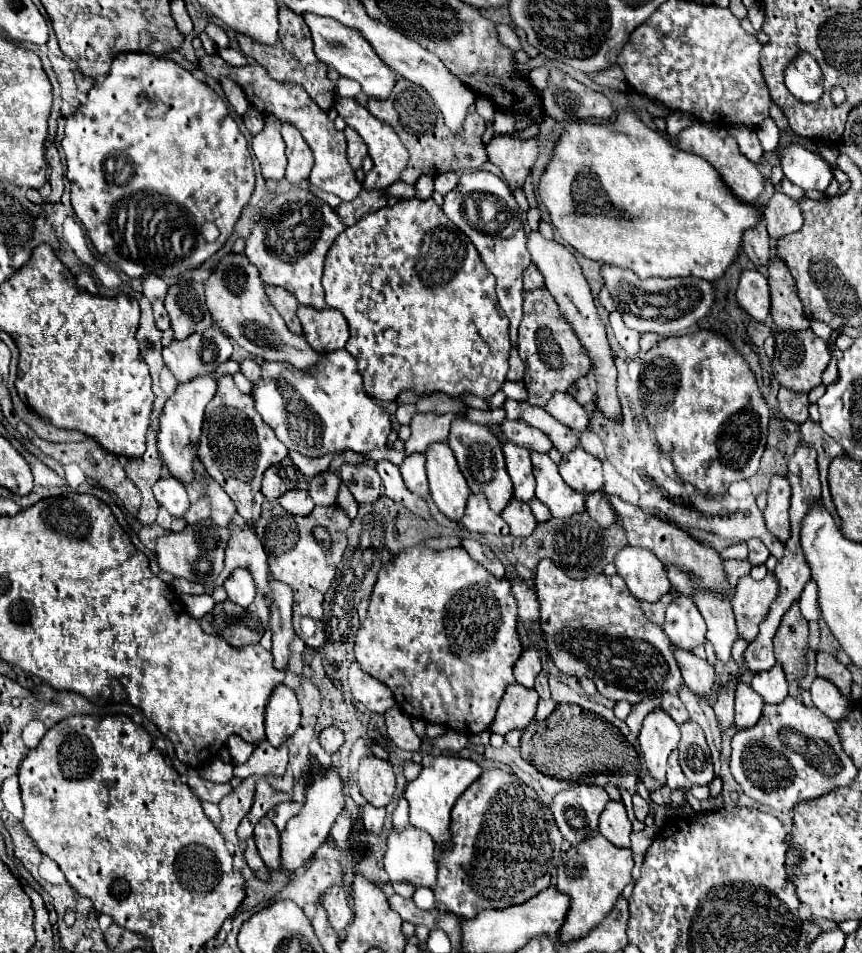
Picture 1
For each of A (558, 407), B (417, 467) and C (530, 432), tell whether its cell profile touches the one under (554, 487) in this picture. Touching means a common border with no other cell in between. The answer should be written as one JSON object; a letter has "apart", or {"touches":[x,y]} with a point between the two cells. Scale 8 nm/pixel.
{"A":"apart","B":"apart","C":{"touches":[538,452]}}

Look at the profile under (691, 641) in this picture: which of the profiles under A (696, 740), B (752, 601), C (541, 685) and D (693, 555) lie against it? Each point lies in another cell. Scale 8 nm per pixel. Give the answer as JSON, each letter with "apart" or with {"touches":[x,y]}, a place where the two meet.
{"A":"apart","B":"apart","C":"apart","D":{"touches":[683,593]}}

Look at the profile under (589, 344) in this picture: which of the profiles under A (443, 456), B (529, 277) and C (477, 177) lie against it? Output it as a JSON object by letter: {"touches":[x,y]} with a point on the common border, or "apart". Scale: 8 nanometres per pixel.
{"A":"apart","B":{"touches":[539,271]},"C":{"touches":[528,249]}}

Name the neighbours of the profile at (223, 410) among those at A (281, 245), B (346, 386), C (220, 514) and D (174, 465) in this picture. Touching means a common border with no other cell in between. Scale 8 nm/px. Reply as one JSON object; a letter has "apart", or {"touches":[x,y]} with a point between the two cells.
{"A":"apart","B":{"touches":[266,423]},"C":{"touches":[225,492]},"D":{"touches":[205,408]}}

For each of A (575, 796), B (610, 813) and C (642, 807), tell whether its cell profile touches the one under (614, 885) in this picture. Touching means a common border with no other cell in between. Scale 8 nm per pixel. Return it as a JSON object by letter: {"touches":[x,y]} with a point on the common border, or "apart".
{"A":{"touches":[584,839]},"B":{"touches":[611,842]},"C":"apart"}

